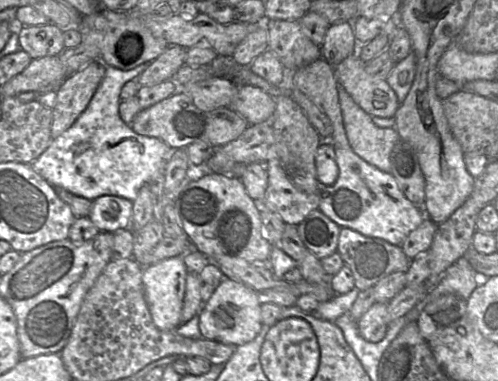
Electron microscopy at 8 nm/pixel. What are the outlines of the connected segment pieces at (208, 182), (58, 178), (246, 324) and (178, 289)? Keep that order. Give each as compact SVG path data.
M206 174L189 179L174 201L180 224L193 243L193 249L208 259L241 258L247 262L267 262L273 245L263 232L259 204L247 193L239 178Z
M150 62L143 63L130 70L105 67L104 75L94 93L72 125L55 139L51 139L46 150L30 165L40 176L54 187L61 187L74 195L94 201L105 195L119 196L133 202L140 188L166 170L166 163L172 149L162 140L147 137L134 132L119 117L119 91L128 81L140 75Z
M224 278L199 312L199 329L202 338L235 347L251 342L263 326L261 306L257 291L238 281Z
M181 256L143 267L144 296L161 331L173 331L181 325L187 273Z

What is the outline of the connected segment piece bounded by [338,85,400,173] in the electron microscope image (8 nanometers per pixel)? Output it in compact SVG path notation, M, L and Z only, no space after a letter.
M340 85L338 86L338 95L346 135L353 151L379 170L391 173L391 153L400 140L397 130L393 127L382 128L377 126L373 121L373 117L356 104Z

